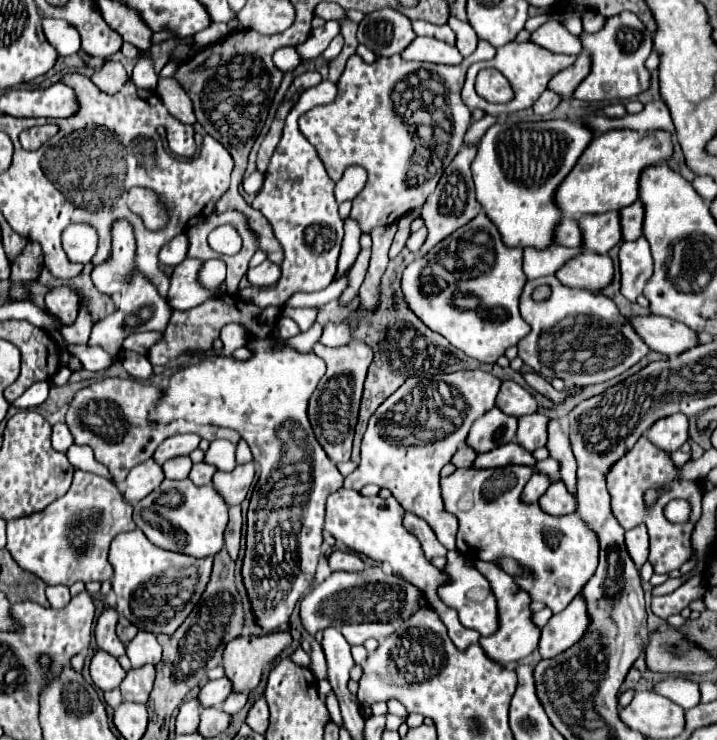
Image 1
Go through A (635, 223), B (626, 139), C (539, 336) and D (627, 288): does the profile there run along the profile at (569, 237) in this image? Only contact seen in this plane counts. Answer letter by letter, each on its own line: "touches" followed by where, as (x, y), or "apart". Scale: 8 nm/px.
A: apart
B: touches (570, 216)
C: apart
D: apart

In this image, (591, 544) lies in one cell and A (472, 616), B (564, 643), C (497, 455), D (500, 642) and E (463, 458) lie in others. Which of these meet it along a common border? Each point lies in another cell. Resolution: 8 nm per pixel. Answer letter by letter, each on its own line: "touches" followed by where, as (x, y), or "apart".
A: touches (461, 553)
B: touches (566, 605)
C: touches (504, 466)
D: touches (522, 589)
E: touches (465, 467)

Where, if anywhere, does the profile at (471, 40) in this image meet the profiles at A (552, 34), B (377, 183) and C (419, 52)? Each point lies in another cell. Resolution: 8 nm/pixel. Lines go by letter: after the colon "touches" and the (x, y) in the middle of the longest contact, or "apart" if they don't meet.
A: apart
B: touches (474, 51)
C: touches (459, 51)

